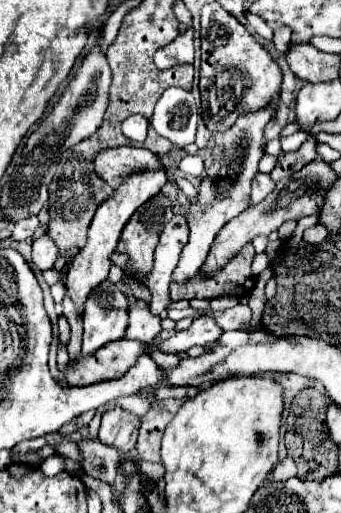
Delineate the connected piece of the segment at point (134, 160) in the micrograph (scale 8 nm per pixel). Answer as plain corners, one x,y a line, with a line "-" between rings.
115,147
115,149
105,149
99,151
93,159
95,173
107,181
113,189
117,189
123,179
135,171
141,169
159,169
163,167
159,157
153,155
147,149
137,149
137,147

